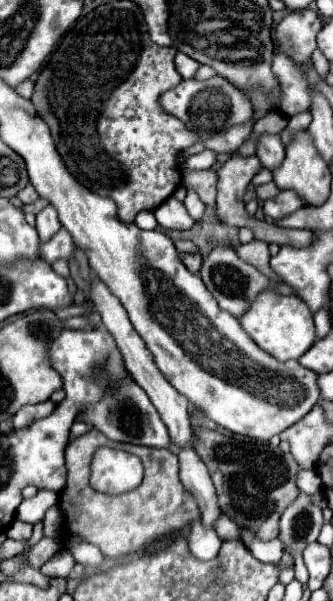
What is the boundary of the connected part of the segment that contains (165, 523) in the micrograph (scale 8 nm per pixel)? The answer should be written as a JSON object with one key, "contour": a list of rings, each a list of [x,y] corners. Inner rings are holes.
{"contour":[[[92,429],[86,435],[70,439],[66,447],[66,469],[68,469],[68,481],[66,481],[66,487],[58,493],[58,507],[64,515],[64,525],[60,527],[62,545],[66,545],[66,535],[70,533],[84,539],[86,543],[98,545],[104,557],[120,559],[120,557],[126,557],[128,553],[138,553],[140,549],[144,549],[146,545],[154,541],[160,541],[162,537],[172,537],[174,533],[188,527],[192,521],[200,519],[200,509],[196,505],[196,499],[180,483],[178,457],[170,449],[116,443],[106,439],[104,433]],[[100,445],[124,449],[142,459],[146,473],[138,489],[130,493],[122,493],[122,495],[104,495],[88,487],[86,477],[90,475],[92,453]]]}

